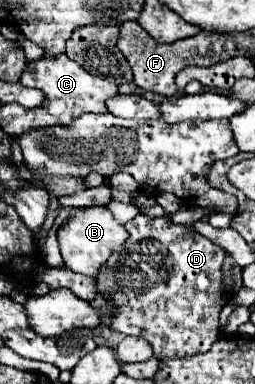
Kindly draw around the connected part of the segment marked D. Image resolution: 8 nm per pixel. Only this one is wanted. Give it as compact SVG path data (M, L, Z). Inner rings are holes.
M137 215L125 225L125 229L129 231L129 239L123 243L123 249L119 249L119 255L115 253L97 277L99 293L109 297L117 307L111 327L123 335L149 341L157 359L191 357L211 349L211 345L219 339L219 311L231 301L231 293L225 293L221 285L225 251L207 237L199 235L193 227L173 225L165 217Z

